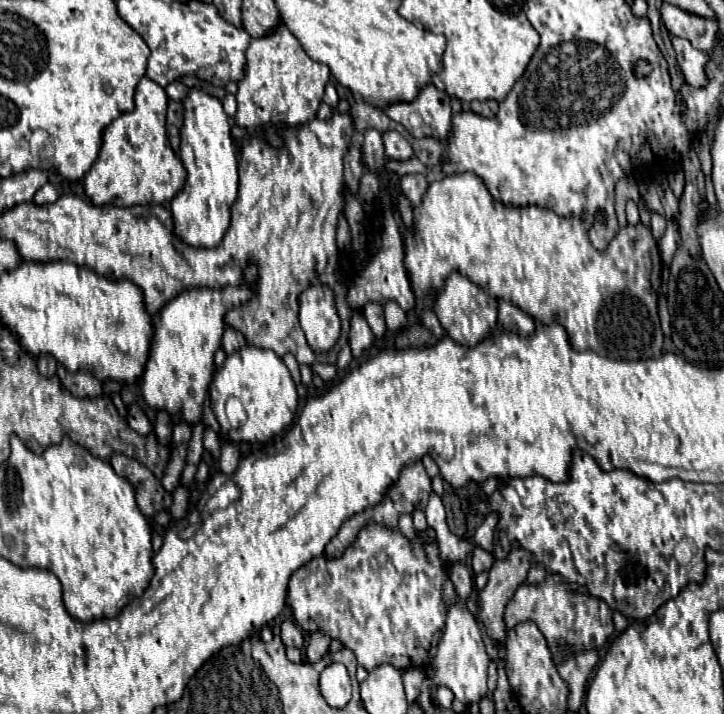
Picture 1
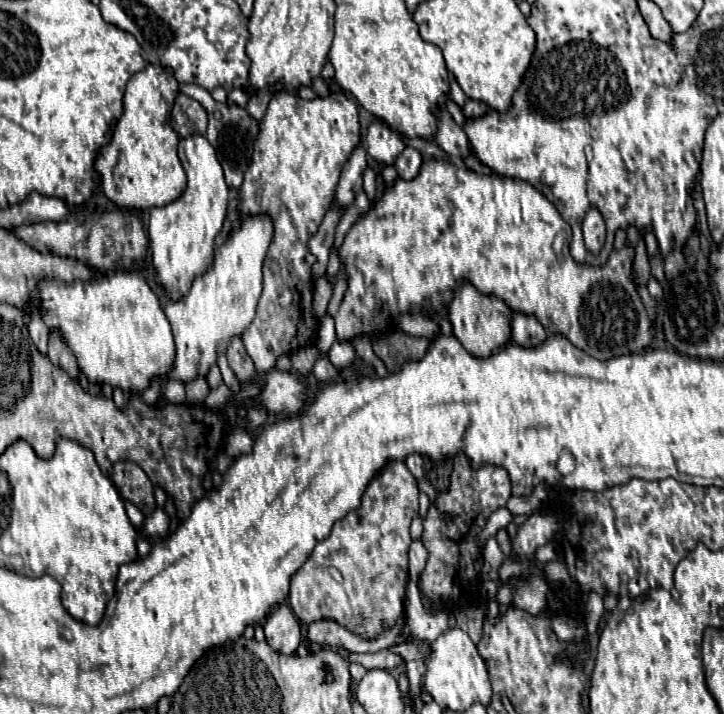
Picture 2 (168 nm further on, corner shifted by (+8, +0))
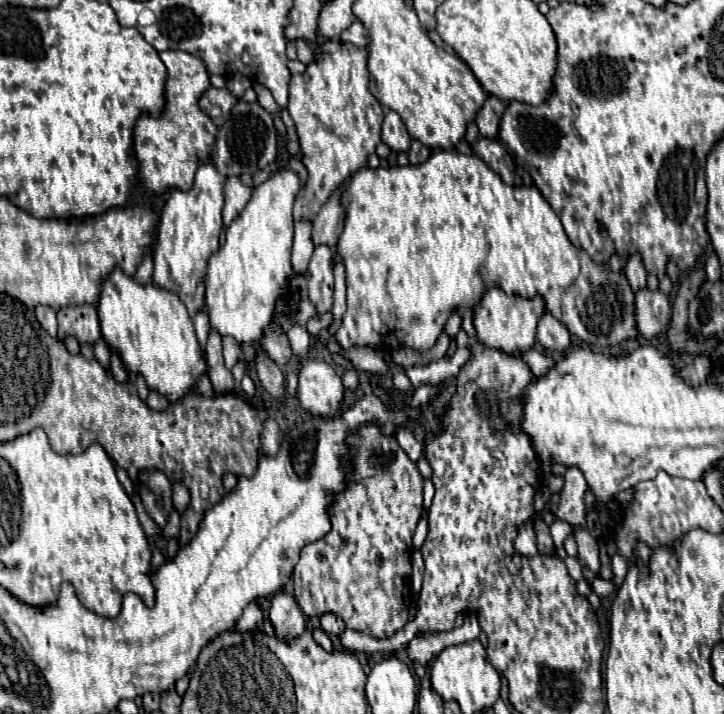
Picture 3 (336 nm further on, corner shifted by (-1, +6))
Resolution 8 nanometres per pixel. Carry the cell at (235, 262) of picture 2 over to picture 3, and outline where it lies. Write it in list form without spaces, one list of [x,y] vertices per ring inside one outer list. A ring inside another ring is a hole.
[[[292,171],[276,173],[258,185],[244,211],[228,227],[222,247],[208,259],[202,311],[208,315],[210,331],[218,331],[222,337],[234,337],[242,345],[260,339],[270,325],[276,299],[282,297],[292,277],[292,205],[298,189],[300,179]]]

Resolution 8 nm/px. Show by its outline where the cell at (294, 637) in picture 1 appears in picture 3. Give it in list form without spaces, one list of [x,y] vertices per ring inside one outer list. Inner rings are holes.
[[[278,591],[272,597],[270,621],[282,639],[296,639],[306,629],[306,619],[302,609],[294,601],[294,597],[284,591]]]

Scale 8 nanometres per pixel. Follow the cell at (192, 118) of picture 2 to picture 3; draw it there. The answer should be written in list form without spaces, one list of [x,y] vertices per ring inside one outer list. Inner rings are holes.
[[[210,87],[200,97],[198,105],[214,121],[214,125],[220,127],[222,121],[226,121],[226,117],[230,115],[230,109],[232,109],[234,101],[236,99],[228,93],[228,89],[214,89],[214,87]]]

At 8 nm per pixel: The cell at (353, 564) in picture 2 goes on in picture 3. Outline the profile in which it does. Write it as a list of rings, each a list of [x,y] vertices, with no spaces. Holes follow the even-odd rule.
[[[366,427],[366,429],[360,429],[358,435],[352,435],[350,437],[350,445],[354,447],[352,451],[352,459],[354,459],[354,471],[350,473],[348,477],[348,489],[344,493],[340,493],[330,509],[330,519],[332,519],[332,531],[322,537],[322,541],[316,541],[314,545],[306,545],[306,549],[302,549],[302,555],[300,555],[300,561],[294,569],[294,593],[296,593],[296,601],[300,605],[300,609],[308,615],[308,617],[320,617],[324,613],[334,613],[338,617],[344,619],[346,627],[354,629],[354,631],[362,631],[362,633],[368,633],[368,635],[374,635],[378,639],[386,639],[386,637],[392,637],[396,631],[400,631],[406,623],[408,623],[408,607],[410,607],[410,575],[412,575],[412,535],[416,531],[416,523],[420,519],[420,513],[422,513],[422,485],[424,485],[424,477],[420,475],[418,467],[406,457],[406,453],[402,453],[396,437],[382,437],[378,433],[378,429],[374,427]]]

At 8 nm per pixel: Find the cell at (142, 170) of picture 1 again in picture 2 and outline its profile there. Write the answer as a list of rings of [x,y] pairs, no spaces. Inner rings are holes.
[[[147,65],[145,71],[135,73],[125,91],[125,111],[115,125],[113,139],[105,145],[95,161],[101,173],[103,193],[119,207],[151,209],[153,205],[173,203],[185,191],[185,171],[177,157],[179,135],[169,125],[173,99],[179,95],[179,83],[173,69],[161,65]]]

